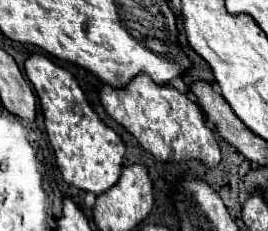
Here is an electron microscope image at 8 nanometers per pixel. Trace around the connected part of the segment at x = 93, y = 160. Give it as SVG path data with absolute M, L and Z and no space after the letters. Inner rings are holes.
M31 55L25 61L25 75L37 91L45 117L47 137L55 151L55 159L63 179L79 189L93 191L95 195L107 191L121 175L121 165L125 157L125 143L121 135L107 127L91 109L73 75L67 69L55 65L45 55Z

